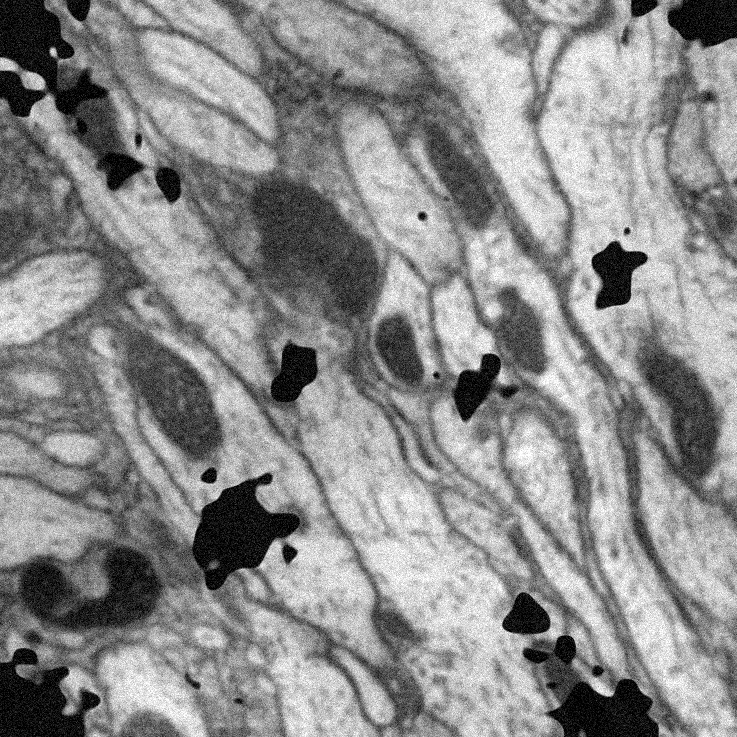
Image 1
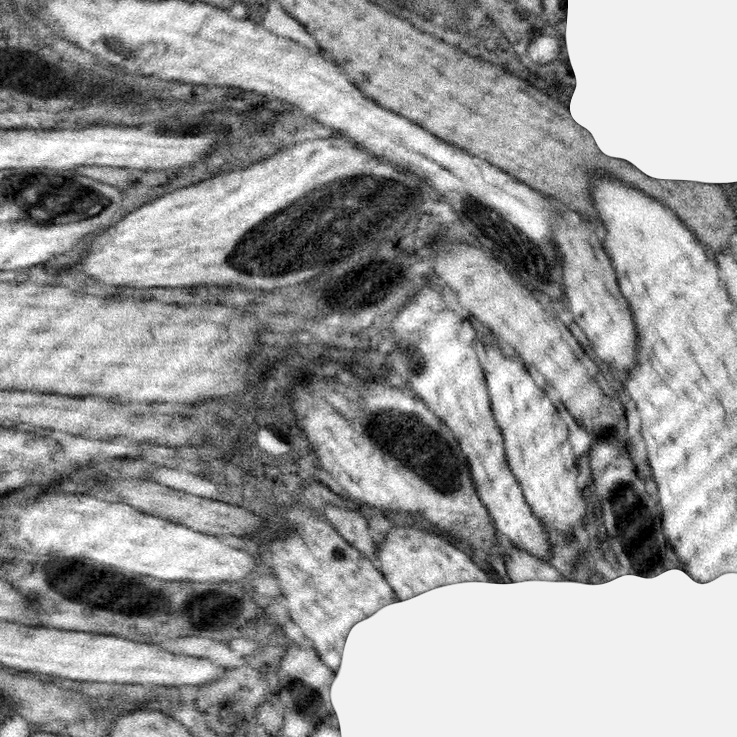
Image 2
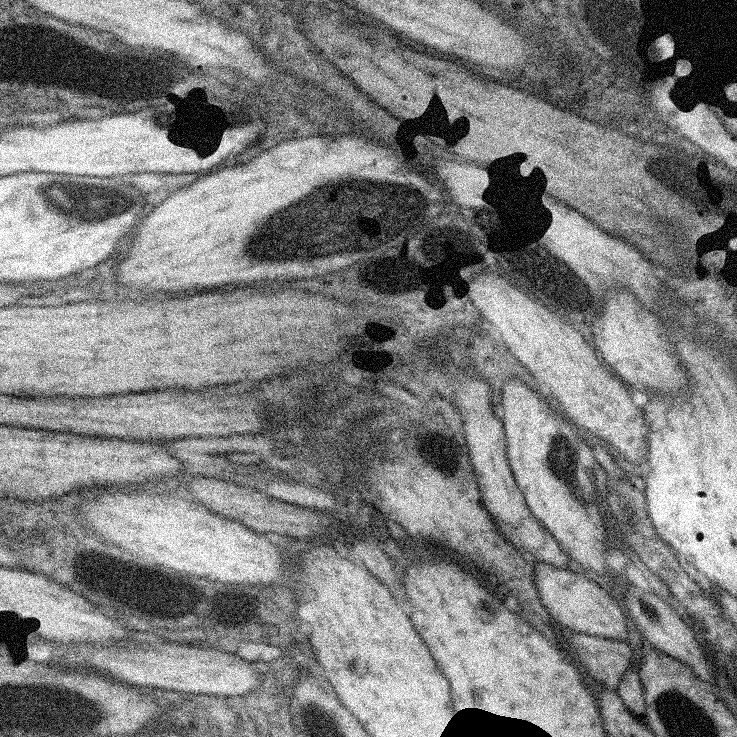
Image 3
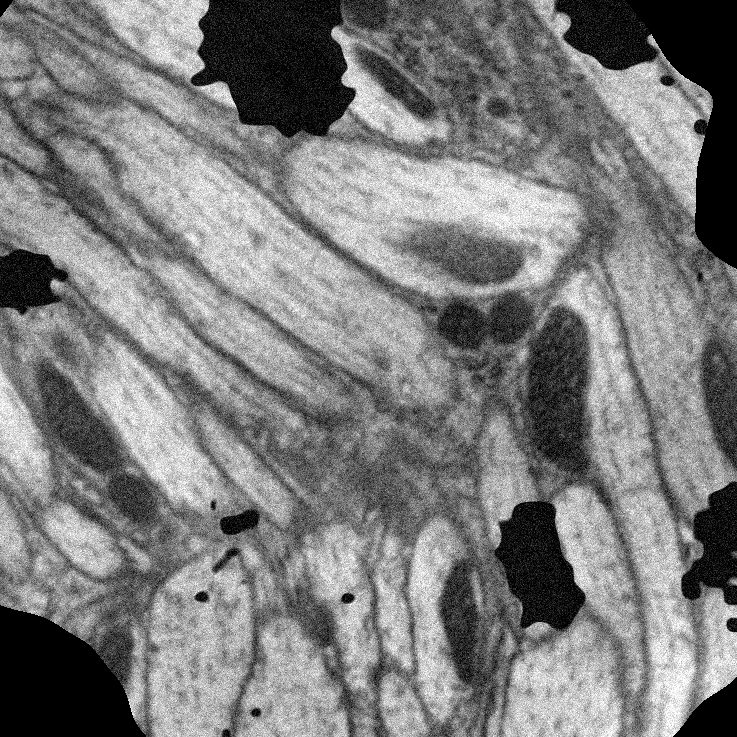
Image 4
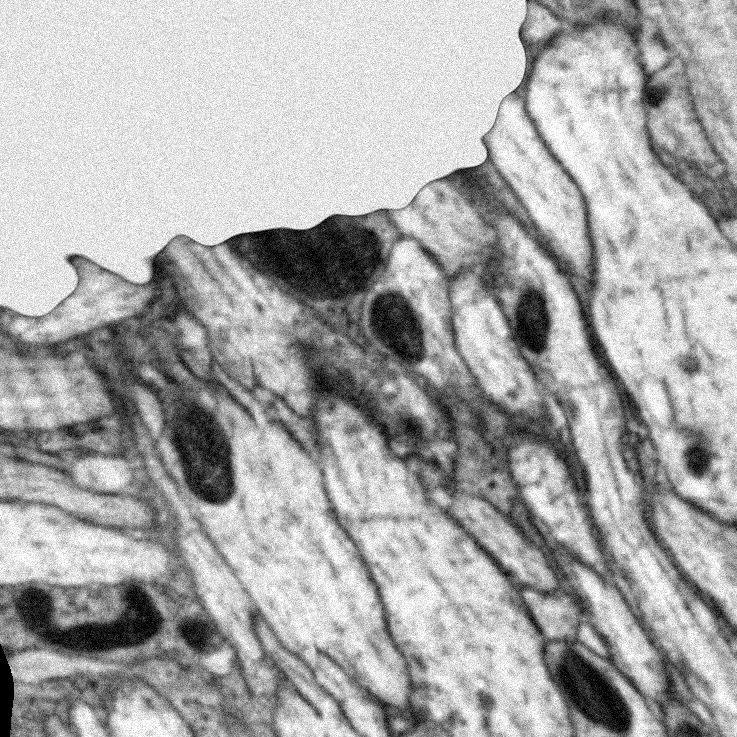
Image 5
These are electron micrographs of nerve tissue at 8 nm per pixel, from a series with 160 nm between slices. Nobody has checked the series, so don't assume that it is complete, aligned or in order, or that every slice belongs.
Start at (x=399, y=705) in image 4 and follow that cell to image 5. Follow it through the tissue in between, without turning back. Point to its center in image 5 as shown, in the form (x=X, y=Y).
(x=496, y=534)

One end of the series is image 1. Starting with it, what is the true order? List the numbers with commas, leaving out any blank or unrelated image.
1, 5, 2, 3, 4

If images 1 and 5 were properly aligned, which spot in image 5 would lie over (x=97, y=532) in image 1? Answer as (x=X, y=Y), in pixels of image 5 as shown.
(x=94, y=557)

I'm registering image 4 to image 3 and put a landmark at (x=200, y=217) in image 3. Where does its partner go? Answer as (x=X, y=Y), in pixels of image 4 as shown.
(x=330, y=155)

